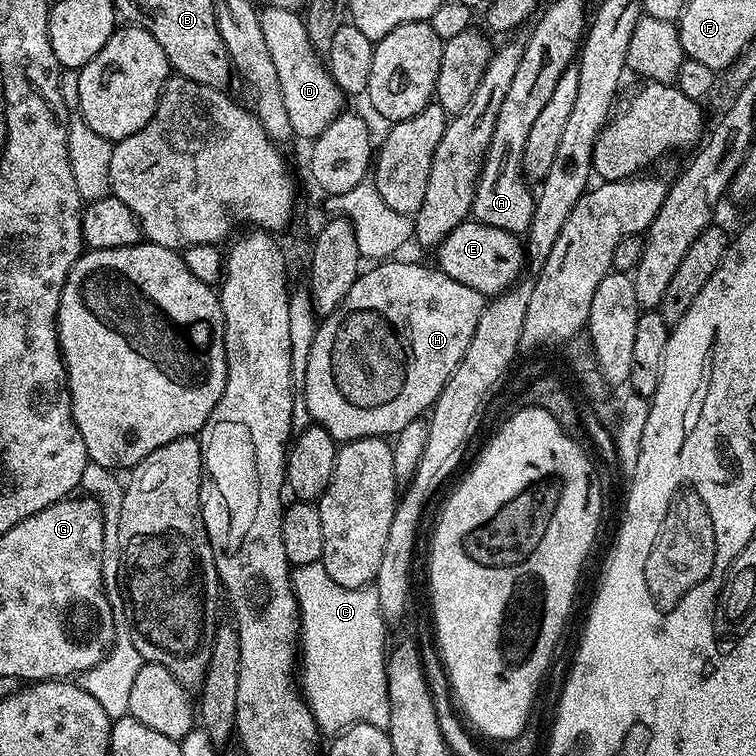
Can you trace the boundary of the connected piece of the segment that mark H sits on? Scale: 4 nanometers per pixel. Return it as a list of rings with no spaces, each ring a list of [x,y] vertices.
[[[389,258],[377,263],[369,270],[361,271],[360,277],[350,286],[350,294],[337,306],[329,316],[319,321],[314,335],[310,354],[306,362],[306,378],[302,385],[304,401],[308,407],[308,415],[319,427],[324,428],[337,442],[349,440],[361,440],[367,436],[379,436],[381,438],[395,437],[396,433],[403,430],[406,425],[421,419],[435,404],[438,394],[446,386],[450,374],[462,362],[466,350],[470,346],[470,338],[474,338],[474,330],[478,326],[478,318],[482,318],[482,310],[486,298],[478,294],[478,290],[470,290],[470,286],[462,286],[462,282],[454,282],[439,267],[427,268],[424,264],[407,264],[401,258]]]

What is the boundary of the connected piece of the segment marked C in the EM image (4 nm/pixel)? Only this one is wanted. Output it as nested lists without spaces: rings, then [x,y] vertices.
[[[323,564],[292,568],[292,589],[300,607],[298,648],[302,653],[302,695],[321,733],[339,734],[351,724],[369,724],[387,729],[390,722],[388,665],[384,627],[374,586],[338,586]]]

